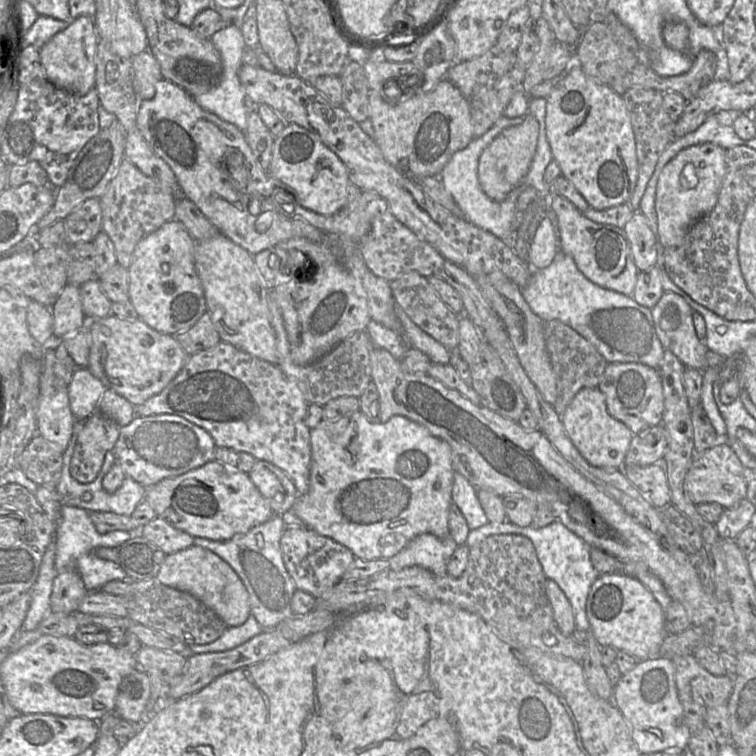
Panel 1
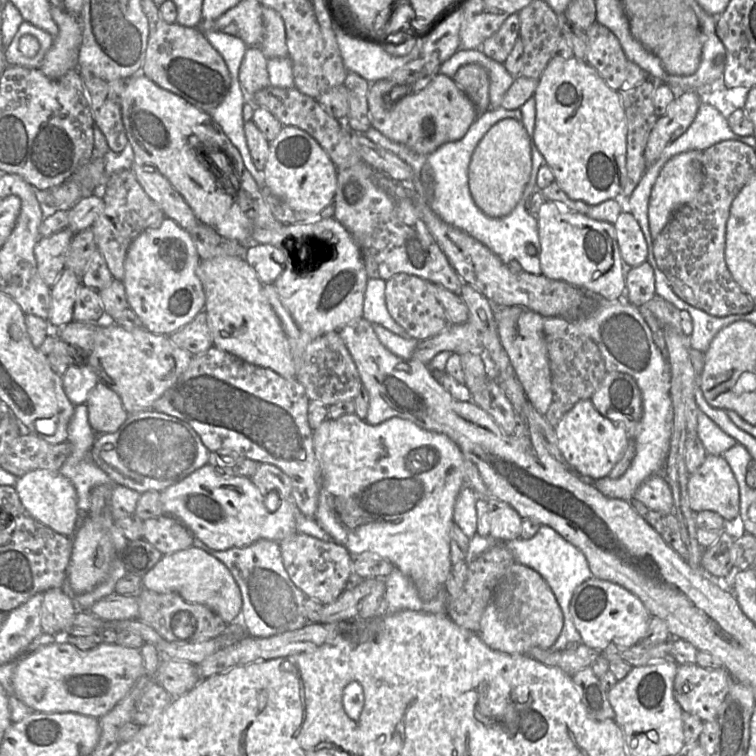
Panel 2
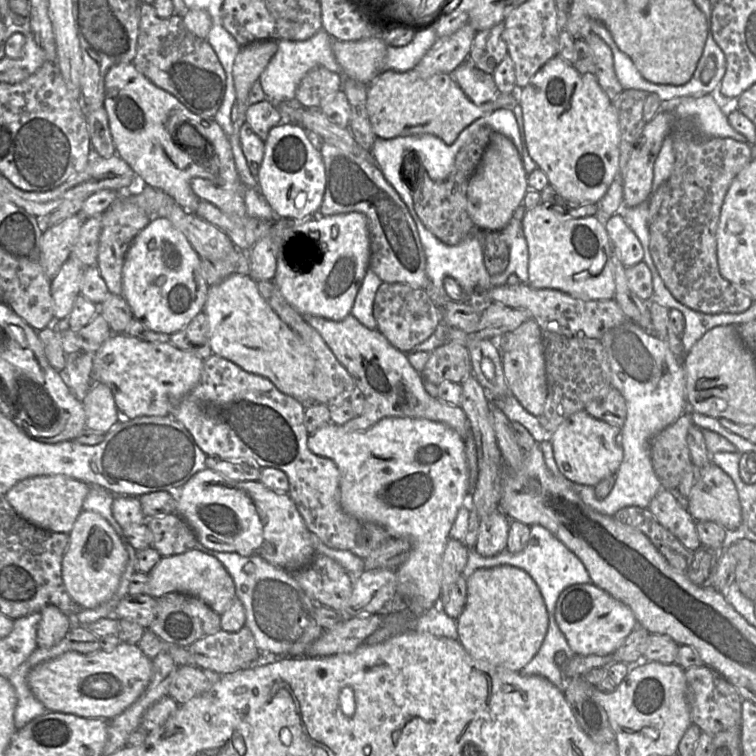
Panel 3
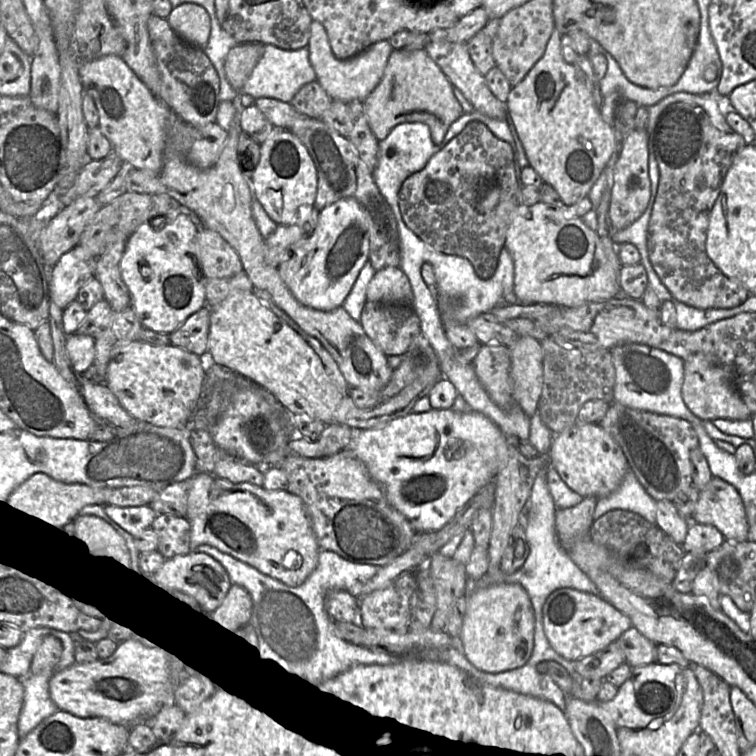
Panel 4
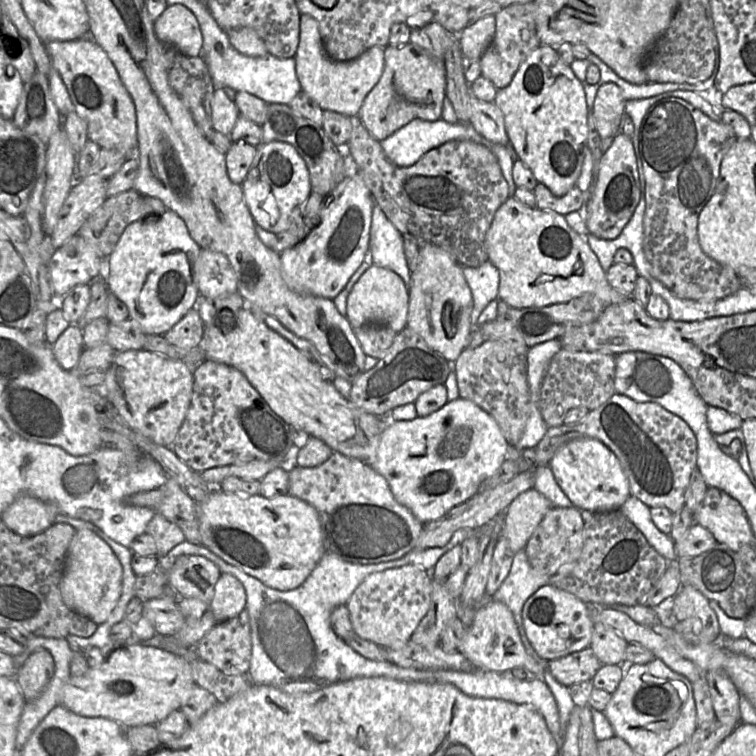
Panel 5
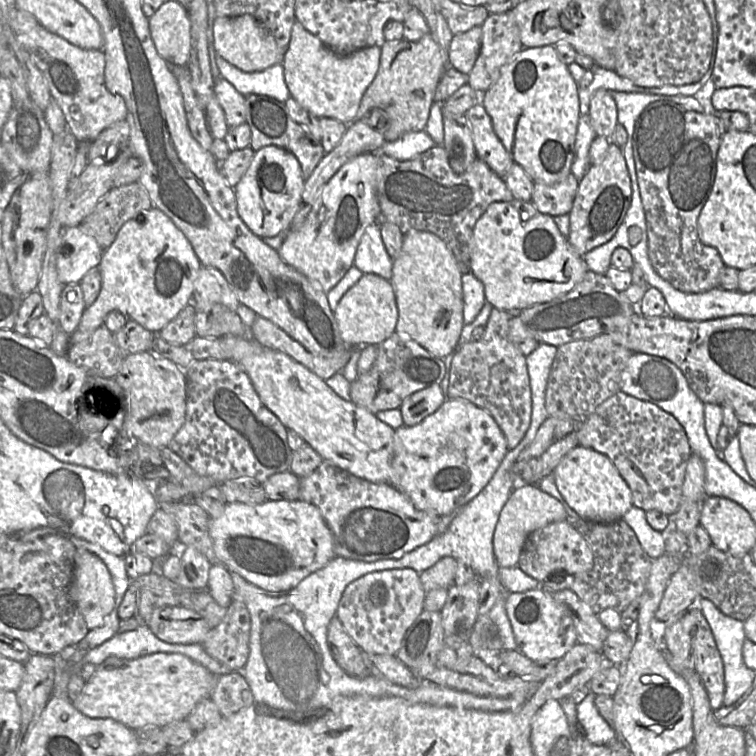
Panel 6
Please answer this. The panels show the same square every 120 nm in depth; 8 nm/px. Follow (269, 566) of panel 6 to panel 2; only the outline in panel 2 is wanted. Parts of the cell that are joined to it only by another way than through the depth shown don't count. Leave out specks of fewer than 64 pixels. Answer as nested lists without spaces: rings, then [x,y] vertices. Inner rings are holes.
[[[207,463],[161,492],[161,502],[164,514],[179,520],[211,549],[224,551],[246,547],[260,539],[280,543],[298,532],[297,506],[292,498],[271,496],[264,495],[250,478],[223,475]]]

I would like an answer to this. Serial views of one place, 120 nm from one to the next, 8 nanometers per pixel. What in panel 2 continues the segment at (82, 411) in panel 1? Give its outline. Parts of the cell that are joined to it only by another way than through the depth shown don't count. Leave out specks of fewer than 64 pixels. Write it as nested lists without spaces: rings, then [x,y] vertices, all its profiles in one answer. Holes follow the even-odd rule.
[[[87,363],[68,366],[61,378],[66,397],[75,406],[85,404],[89,393],[98,383],[95,372]]]

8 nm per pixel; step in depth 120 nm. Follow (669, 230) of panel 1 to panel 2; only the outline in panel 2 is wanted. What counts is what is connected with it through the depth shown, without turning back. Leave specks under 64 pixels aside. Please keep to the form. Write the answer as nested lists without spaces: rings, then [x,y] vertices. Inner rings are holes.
[[[691,150],[678,154],[663,166],[649,199],[648,219],[653,240],[661,233],[674,212],[696,197],[702,182],[702,151]]]

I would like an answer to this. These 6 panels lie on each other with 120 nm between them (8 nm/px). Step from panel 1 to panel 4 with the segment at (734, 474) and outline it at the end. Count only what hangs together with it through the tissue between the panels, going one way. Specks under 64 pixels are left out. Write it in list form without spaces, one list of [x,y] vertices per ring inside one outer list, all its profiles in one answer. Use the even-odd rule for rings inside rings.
[[[712,477],[699,491],[691,522],[715,526],[730,541],[746,541],[748,521],[743,501],[734,486]]]

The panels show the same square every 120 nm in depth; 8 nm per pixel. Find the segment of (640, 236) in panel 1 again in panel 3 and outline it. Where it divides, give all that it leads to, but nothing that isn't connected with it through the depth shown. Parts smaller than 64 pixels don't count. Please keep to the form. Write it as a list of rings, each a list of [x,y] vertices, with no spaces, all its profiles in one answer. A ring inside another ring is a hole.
[[[620,214],[612,215],[605,227],[610,242],[617,249],[620,261],[625,267],[632,267],[643,261],[643,247]]]

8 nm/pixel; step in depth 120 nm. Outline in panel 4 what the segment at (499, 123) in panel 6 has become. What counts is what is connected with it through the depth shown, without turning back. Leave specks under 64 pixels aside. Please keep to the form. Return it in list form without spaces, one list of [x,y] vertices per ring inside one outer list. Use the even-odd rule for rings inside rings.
[[[554,29],[543,57],[534,65],[525,78],[509,92],[506,106],[518,136],[522,142],[529,165],[551,185],[563,203],[573,205],[588,197],[592,186],[600,177],[615,150],[612,126],[607,124],[596,105],[588,86],[578,78],[573,64],[568,64],[562,55],[562,34]]]

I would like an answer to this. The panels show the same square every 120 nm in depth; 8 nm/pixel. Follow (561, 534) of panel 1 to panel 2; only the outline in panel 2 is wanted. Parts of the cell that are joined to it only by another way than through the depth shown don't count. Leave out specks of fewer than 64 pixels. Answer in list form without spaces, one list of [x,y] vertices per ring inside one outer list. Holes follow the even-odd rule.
[[[541,525],[535,536],[529,540],[517,538],[511,541],[501,541],[490,535],[481,536],[476,533],[469,540],[469,548],[464,561],[466,564],[469,564],[483,552],[498,545],[504,545],[504,547],[510,550],[514,555],[516,563],[528,566],[538,572],[555,594],[557,602],[563,612],[564,625],[557,641],[549,649],[552,651],[563,651],[566,649],[568,642],[581,643],[580,633],[576,629],[573,617],[570,613],[570,603],[576,588],[592,578],[592,573],[585,555],[578,548],[565,540],[553,528]]]

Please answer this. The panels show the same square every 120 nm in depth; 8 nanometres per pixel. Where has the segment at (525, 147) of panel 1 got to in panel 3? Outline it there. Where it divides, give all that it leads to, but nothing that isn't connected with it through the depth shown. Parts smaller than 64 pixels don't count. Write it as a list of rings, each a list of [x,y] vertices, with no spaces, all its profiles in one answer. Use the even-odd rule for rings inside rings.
[[[493,132],[466,190],[467,210],[475,226],[481,230],[502,230],[516,208],[523,204],[527,190],[531,189],[527,177],[522,157],[513,142],[506,136]]]

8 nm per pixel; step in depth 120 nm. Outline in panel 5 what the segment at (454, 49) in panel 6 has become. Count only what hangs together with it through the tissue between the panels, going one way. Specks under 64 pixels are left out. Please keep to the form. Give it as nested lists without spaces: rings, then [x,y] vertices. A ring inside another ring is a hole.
[[[495,15],[486,16],[464,28],[459,34],[459,45],[463,57],[480,60],[492,42],[496,31]]]

